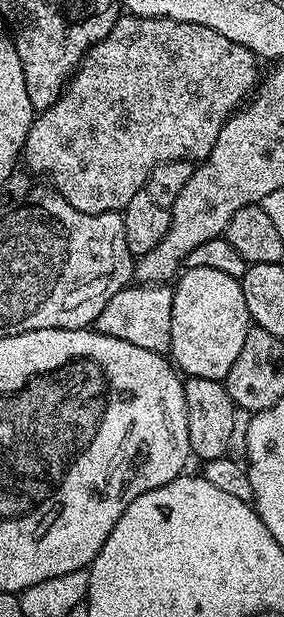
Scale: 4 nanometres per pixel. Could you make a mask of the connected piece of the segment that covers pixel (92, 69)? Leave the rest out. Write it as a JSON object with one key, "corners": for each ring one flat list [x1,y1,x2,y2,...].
{"corners":[[136,16,118,17,117,23,83,56,83,60,77,66,77,71,65,86,65,91,51,104,51,108,40,111,34,117,31,128,27,132,27,140,23,151,23,162,30,166,32,173,44,176,52,186,61,193,63,200,71,204,79,212,88,214,112,214,124,211,127,200,145,189,145,182,151,176,151,172,159,164,167,160,205,160,208,159,211,148,215,148,215,140,219,140,219,132,228,118,233,117,235,111,254,93,258,85,257,65,259,59,243,44,235,44,235,40,227,40,215,28,207,28,203,24,191,24,180,22,170,18,138,18]]}

